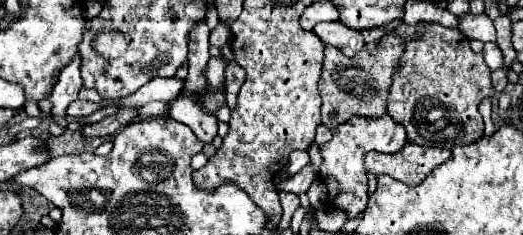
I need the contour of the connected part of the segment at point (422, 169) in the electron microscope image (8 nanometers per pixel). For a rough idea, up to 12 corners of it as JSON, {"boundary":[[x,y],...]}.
{"boundary":[[407,141],[399,153],[367,153],[367,173],[415,187],[451,159],[441,147]]}

